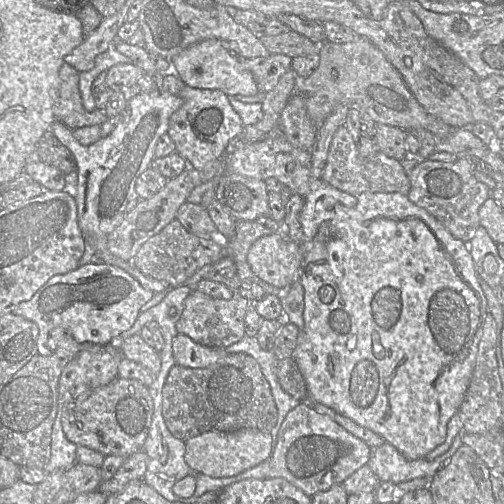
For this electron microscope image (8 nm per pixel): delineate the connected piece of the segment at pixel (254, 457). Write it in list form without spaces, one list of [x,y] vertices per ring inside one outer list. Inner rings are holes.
[[[254,428],[236,431],[208,431],[185,441],[185,461],[196,473],[214,478],[231,477],[248,470],[271,457],[271,432]]]

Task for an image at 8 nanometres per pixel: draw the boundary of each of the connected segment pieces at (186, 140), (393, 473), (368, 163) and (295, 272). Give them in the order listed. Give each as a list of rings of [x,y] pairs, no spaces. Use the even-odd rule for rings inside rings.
[[[118,36],[114,42],[120,53],[129,57],[134,65],[153,79],[160,92],[178,96],[183,100],[182,106],[170,117],[167,132],[176,145],[176,152],[196,170],[202,170],[208,163],[221,159],[229,144],[244,128],[240,116],[229,102],[229,96],[216,89],[192,88],[174,71],[160,72],[145,47],[132,45]]]
[[[461,431],[456,435],[451,447],[442,456],[433,460],[426,458],[409,460],[396,447],[385,442],[379,447],[372,448],[372,454],[367,465],[380,482],[390,481],[399,484],[419,477],[432,478],[463,445],[462,436],[465,433]]]
[[[344,125],[340,126],[333,136],[322,180],[354,196],[366,192],[408,195],[410,191],[410,179],[402,162],[387,156],[381,151],[378,151],[373,157],[361,157],[356,142]]]
[[[281,233],[262,236],[253,243],[247,254],[252,272],[279,289],[288,289],[294,281],[300,280],[303,259],[300,243]]]

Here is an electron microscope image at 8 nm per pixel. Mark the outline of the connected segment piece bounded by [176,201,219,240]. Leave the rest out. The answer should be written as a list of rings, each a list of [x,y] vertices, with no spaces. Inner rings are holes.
[[[185,202],[179,208],[176,220],[187,231],[200,238],[213,240],[213,234],[217,235],[219,233],[207,209],[201,204]]]

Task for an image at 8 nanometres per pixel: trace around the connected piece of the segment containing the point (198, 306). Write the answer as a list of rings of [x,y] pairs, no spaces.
[[[196,289],[184,300],[182,313],[175,324],[180,334],[189,336],[193,341],[212,348],[226,348],[239,342],[245,334],[245,316],[250,301],[240,295],[231,299],[215,299]]]

